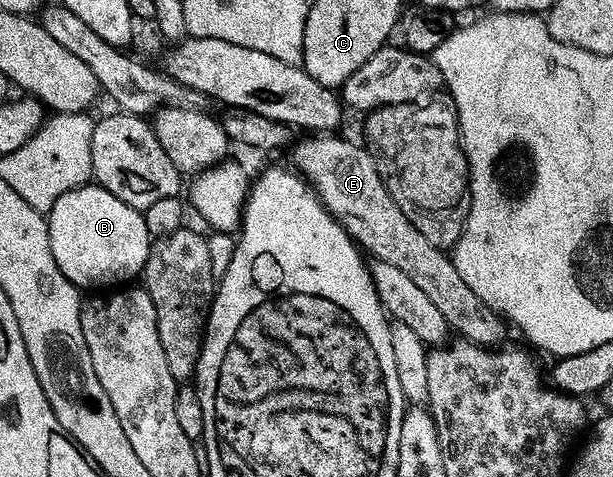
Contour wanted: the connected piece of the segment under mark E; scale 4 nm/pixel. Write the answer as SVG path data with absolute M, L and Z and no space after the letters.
M305 135L302 136L305 138L293 149L292 168L308 181L321 204L325 206L325 210L349 232L350 237L370 258L391 263L391 267L399 267L399 271L404 271L423 290L427 299L435 303L435 308L441 312L450 330L458 338L486 347L504 346L506 322L492 307L484 305L479 295L475 295L475 291L467 287L467 283L463 283L463 275L459 275L452 256L447 255L446 250L433 245L431 239L427 239L427 235L420 233L411 223L411 219L407 219L407 215L399 211L395 199L391 199L375 167L375 159L369 154L364 144L357 142L356 145L353 141L344 141L343 138L337 136L341 135Z

